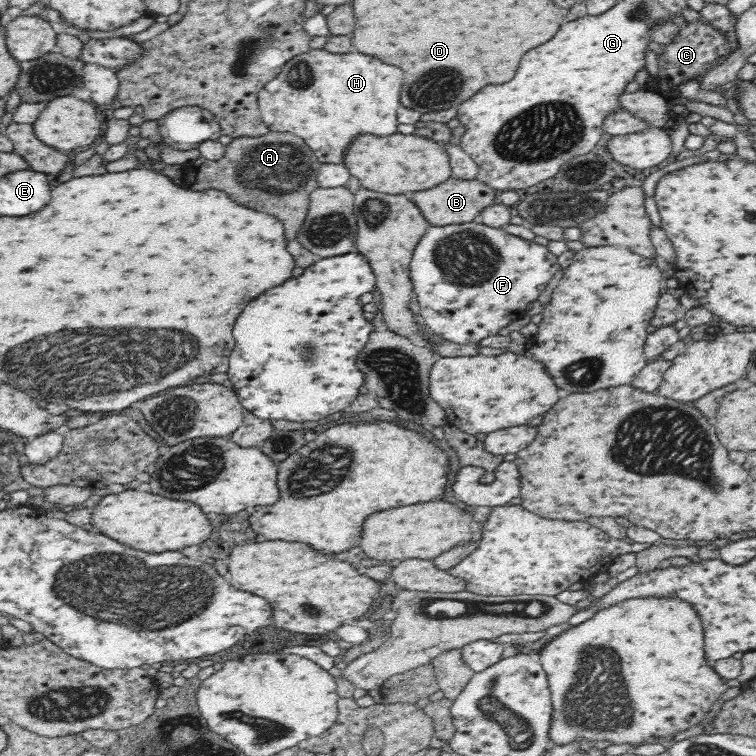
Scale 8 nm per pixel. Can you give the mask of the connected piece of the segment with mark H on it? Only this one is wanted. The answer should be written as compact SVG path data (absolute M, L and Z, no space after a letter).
M309 50L298 54L258 91L261 118L274 132L290 132L306 141L322 164L342 164L350 144L364 134L392 136L398 133L398 108L404 74L400 68L382 64L355 51L331 54Z

